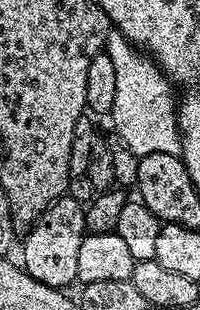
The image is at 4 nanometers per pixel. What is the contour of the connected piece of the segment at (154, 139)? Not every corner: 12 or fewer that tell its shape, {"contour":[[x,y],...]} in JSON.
{"contour":[[108,33],[117,72],[109,115],[139,159],[179,154],[171,79],[124,34]]}

